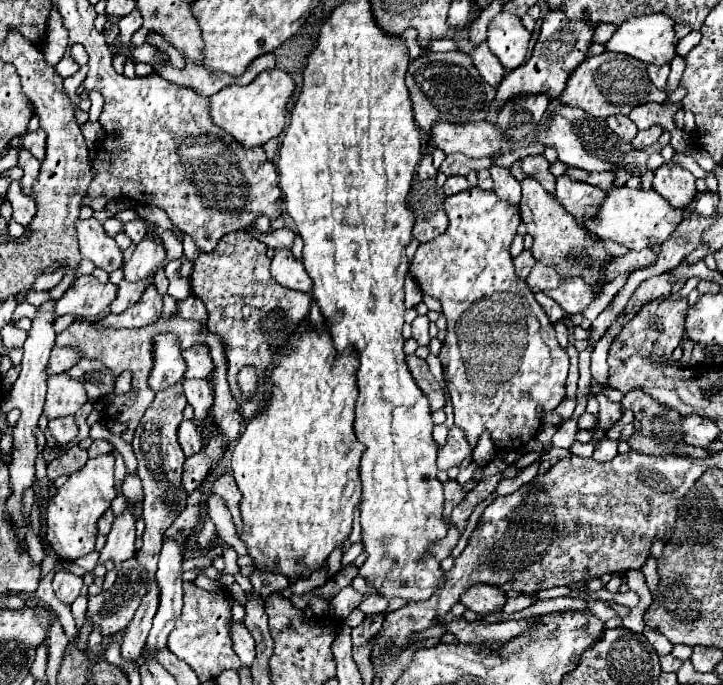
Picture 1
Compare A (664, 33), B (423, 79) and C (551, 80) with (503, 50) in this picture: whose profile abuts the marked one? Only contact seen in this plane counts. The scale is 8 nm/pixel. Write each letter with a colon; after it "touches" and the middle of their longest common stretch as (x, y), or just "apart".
A: apart
B: apart
C: touches (520, 65)

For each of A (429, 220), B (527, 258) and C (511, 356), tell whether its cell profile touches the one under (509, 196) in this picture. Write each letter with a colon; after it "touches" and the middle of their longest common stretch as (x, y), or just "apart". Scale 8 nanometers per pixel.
A: apart
B: apart
C: touches (503, 200)

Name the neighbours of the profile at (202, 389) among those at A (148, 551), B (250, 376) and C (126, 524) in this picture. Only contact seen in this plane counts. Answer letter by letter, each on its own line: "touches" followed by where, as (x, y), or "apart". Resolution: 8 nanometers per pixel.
A: touches (184, 392)
B: apart
C: apart

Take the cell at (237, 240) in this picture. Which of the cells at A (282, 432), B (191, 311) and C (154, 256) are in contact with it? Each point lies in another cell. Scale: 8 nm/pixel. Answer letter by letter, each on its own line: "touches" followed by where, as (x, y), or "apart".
A: touches (269, 392)
B: touches (204, 306)
C: apart

